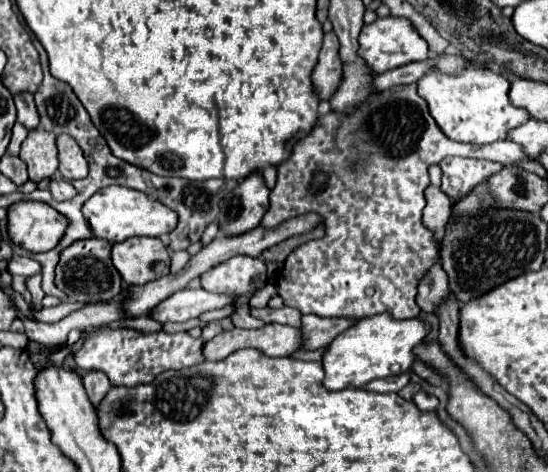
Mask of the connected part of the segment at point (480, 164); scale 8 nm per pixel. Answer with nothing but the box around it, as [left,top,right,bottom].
[440,157,502,201]

